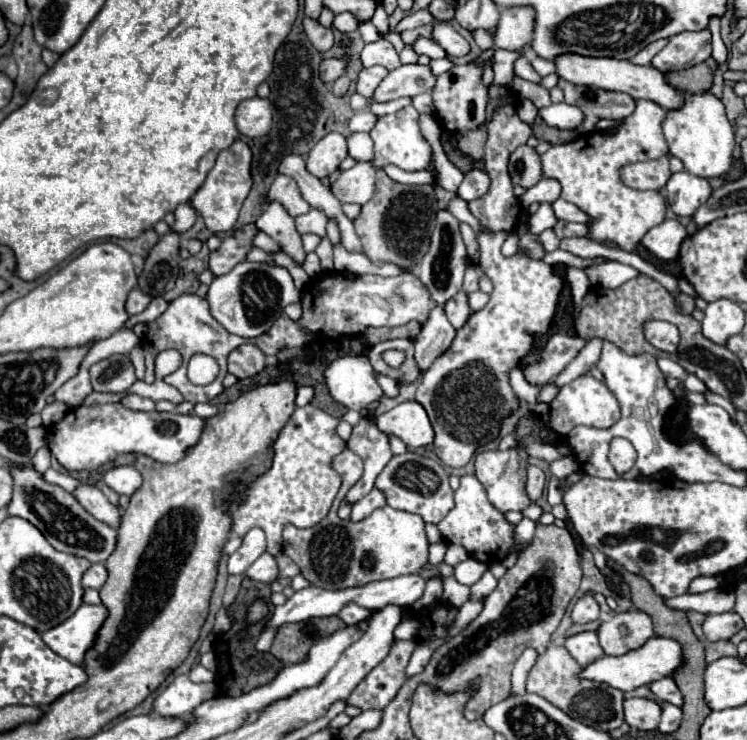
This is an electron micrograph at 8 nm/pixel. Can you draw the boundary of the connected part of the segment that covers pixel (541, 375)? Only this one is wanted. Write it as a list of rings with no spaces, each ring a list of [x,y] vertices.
[[[553,334],[543,346],[539,360],[523,368],[525,380],[535,386],[551,382],[551,378],[555,378],[581,352],[581,346],[585,346],[585,340],[579,336]]]

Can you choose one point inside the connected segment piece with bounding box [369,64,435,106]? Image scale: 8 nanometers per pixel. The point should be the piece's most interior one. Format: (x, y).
(410, 80)

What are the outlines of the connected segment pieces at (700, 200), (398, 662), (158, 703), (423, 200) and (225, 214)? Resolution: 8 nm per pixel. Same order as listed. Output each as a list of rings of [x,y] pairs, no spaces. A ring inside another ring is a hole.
[[[677,172],[665,186],[667,202],[677,216],[693,216],[695,210],[707,202],[711,186],[705,178],[697,178],[689,172]]]
[[[397,642],[391,652],[367,674],[351,692],[351,706],[359,710],[383,710],[407,680],[405,666],[413,654],[415,642]]]
[[[181,674],[181,676],[175,676],[167,684],[167,688],[155,698],[151,714],[163,716],[163,718],[187,718],[193,706],[199,706],[201,702],[213,698],[215,694],[217,694],[217,688],[213,682],[195,684],[189,680],[189,676]]]
[[[377,170],[375,198],[367,202],[355,218],[355,230],[363,242],[363,254],[371,262],[393,262],[411,270],[425,256],[437,214],[437,198],[433,188],[433,184],[405,186],[393,182],[383,170]]]
[[[235,140],[229,148],[221,150],[219,156],[217,156],[217,164],[213,166],[213,170],[207,174],[203,186],[197,190],[197,194],[191,198],[191,204],[195,206],[195,210],[203,216],[205,220],[205,226],[213,232],[219,232],[223,228],[227,228],[233,220],[233,226],[237,222],[237,214],[241,210],[241,204],[247,196],[247,192],[251,190],[251,172],[249,172],[249,166],[251,166],[251,150],[245,142],[241,140]],[[223,202],[233,202],[233,210],[231,206],[223,204]]]

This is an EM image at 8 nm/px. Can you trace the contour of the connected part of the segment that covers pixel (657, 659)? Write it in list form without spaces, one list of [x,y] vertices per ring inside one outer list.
[[[655,636],[651,638],[645,646],[641,646],[639,650],[631,650],[625,656],[603,656],[597,662],[589,664],[583,668],[581,678],[589,678],[595,682],[605,682],[613,688],[619,688],[623,692],[631,692],[639,686],[651,684],[655,680],[661,680],[665,676],[673,676],[677,668],[683,666],[683,648],[679,642],[669,640],[669,638],[661,638]]]

